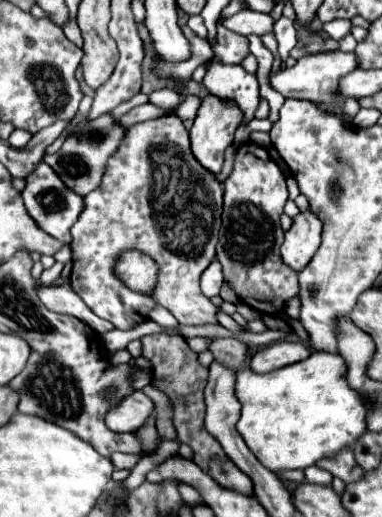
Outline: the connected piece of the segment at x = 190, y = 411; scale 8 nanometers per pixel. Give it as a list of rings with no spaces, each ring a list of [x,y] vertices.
[[[165,333],[145,335],[145,337],[141,337],[141,343],[143,343],[141,355],[151,361],[151,373],[153,373],[151,385],[157,387],[159,391],[163,391],[171,399],[173,427],[177,429],[179,441],[187,443],[193,449],[195,463],[207,475],[211,475],[221,487],[253,495],[251,479],[225,455],[219,441],[203,425],[203,417],[205,417],[203,389],[205,389],[205,381],[207,381],[207,367],[203,367],[197,361],[197,353],[189,349],[189,345],[185,343],[183,337],[171,337],[171,335],[165,335]]]

